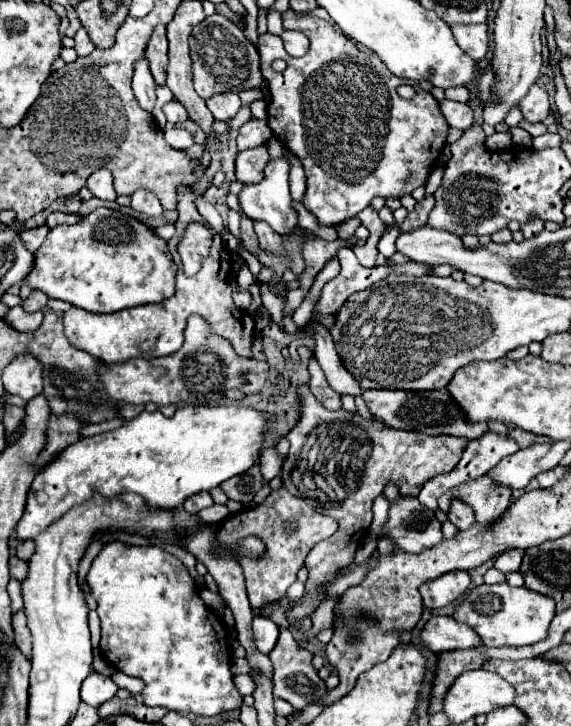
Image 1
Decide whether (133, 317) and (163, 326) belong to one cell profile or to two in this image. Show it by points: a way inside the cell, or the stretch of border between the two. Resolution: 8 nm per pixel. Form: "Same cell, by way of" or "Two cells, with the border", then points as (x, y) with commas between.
Same cell, by way of (150, 312)

